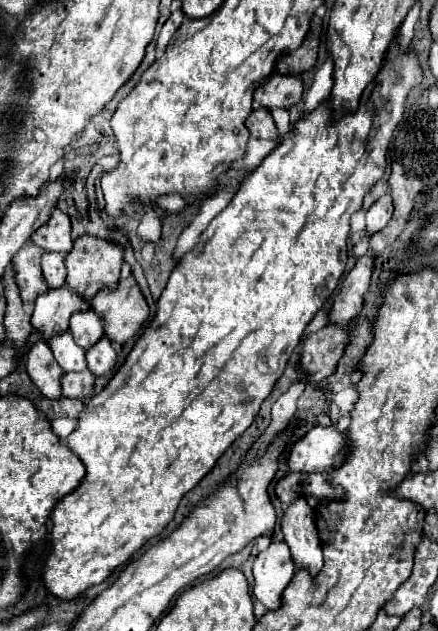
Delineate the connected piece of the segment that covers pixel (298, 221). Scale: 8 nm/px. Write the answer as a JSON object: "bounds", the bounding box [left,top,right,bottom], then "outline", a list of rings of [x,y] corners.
{"bounds":[40,41,422,601],"outline":[[[394,41],[382,71],[378,73],[378,79],[374,81],[372,93],[362,99],[356,115],[346,115],[346,119],[342,119],[342,123],[334,123],[334,127],[328,127],[330,119],[326,119],[326,115],[330,113],[330,109],[326,107],[326,103],[322,103],[306,119],[300,119],[294,125],[296,135],[280,141],[280,145],[242,181],[240,189],[236,191],[236,195],[232,197],[228,207],[224,211],[220,211],[210,221],[210,225],[202,231],[200,243],[192,251],[188,251],[180,259],[180,263],[174,267],[174,271],[168,279],[168,285],[158,299],[158,311],[156,311],[154,319],[144,329],[144,333],[140,335],[140,339],[136,341],[136,345],[128,353],[122,367],[108,381],[108,385],[86,403],[84,411],[78,417],[78,427],[66,437],[66,445],[82,459],[82,463],[86,467],[86,475],[84,475],[82,483],[74,489],[74,493],[68,493],[64,499],[60,499],[60,503],[54,507],[54,511],[50,515],[50,521],[52,521],[50,553],[48,553],[48,557],[42,565],[40,577],[42,577],[44,587],[54,597],[70,601],[70,599],[78,597],[82,591],[86,591],[88,587],[102,583],[116,567],[126,565],[132,559],[132,555],[148,539],[160,535],[166,529],[166,525],[174,517],[174,511],[176,511],[180,499],[200,483],[200,479],[214,467],[218,457],[250,427],[250,423],[258,415],[262,401],[270,395],[274,383],[282,377],[286,363],[288,363],[292,351],[298,347],[306,325],[322,309],[322,305],[326,303],[330,293],[336,289],[336,285],[338,285],[338,281],[344,273],[344,267],[346,267],[346,261],[348,261],[346,239],[348,239],[348,233],[350,233],[350,217],[352,217],[352,213],[356,213],[362,207],[364,195],[384,175],[386,151],[388,151],[388,143],[392,139],[394,127],[402,119],[404,101],[406,101],[410,89],[414,85],[418,85],[420,81],[422,81],[422,69],[420,69],[418,57],[414,53],[404,53],[402,57],[398,57],[398,43]]]}

